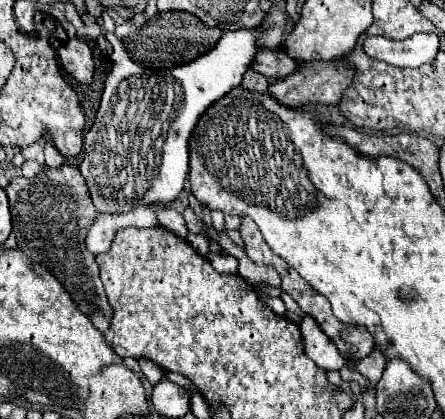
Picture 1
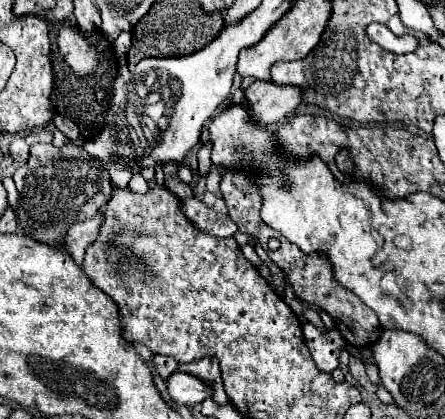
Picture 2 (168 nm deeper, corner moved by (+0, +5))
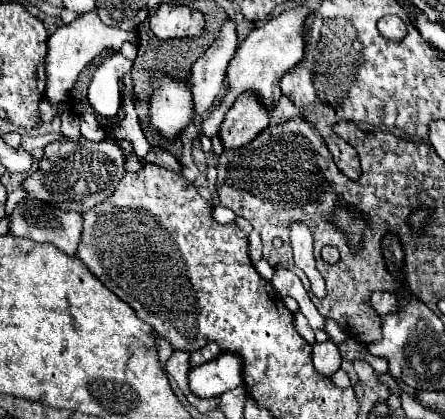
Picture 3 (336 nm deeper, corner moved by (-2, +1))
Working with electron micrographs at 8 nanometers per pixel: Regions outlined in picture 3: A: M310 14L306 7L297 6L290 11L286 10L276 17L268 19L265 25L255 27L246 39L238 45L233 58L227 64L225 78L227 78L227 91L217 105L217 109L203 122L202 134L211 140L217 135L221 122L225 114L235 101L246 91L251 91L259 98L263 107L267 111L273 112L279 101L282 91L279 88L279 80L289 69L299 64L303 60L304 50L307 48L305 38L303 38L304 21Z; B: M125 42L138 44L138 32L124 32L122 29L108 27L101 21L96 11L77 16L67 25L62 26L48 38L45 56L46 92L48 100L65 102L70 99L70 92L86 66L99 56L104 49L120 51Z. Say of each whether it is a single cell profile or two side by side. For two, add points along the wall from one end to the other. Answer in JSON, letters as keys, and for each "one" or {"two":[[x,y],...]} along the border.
{"A":"one","B":"one"}

